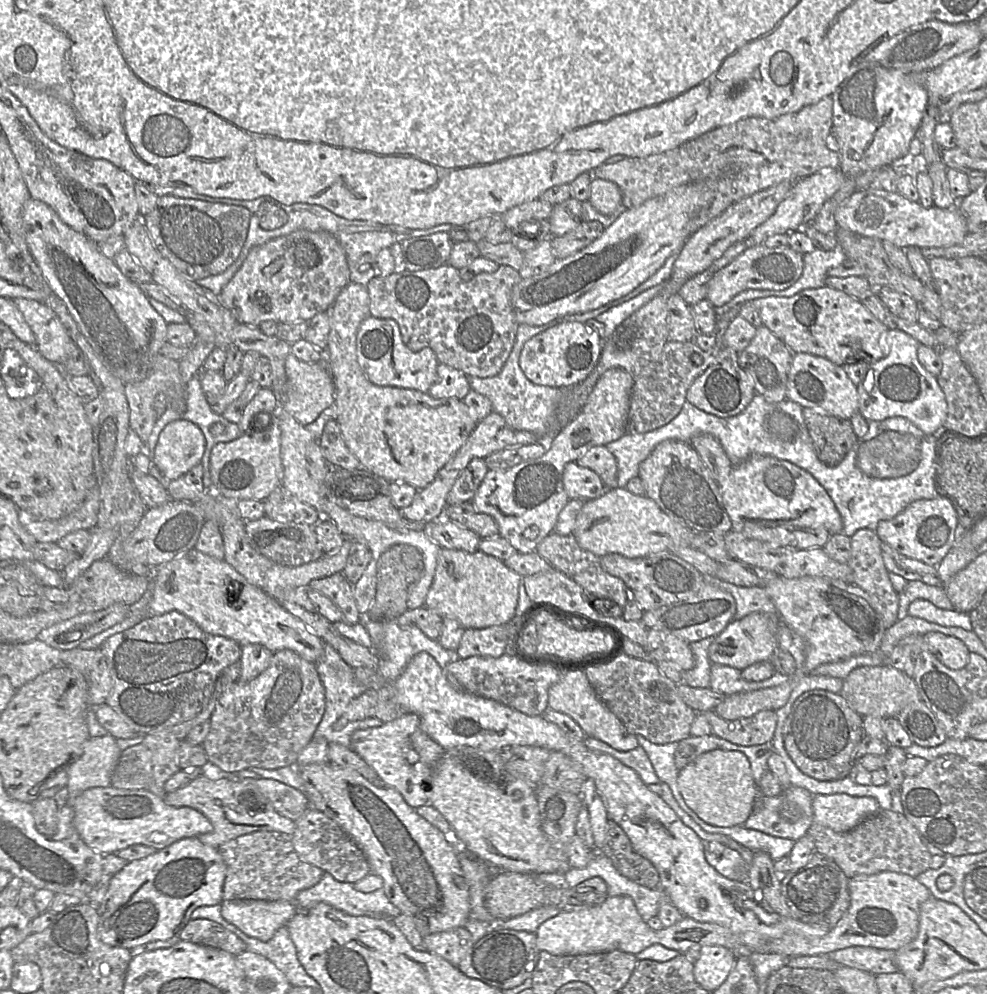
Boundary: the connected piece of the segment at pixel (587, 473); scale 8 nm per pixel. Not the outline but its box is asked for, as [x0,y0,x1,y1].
[562,462,607,500]

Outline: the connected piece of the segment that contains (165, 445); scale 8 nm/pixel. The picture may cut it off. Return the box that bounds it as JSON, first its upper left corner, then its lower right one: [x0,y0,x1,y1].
[152,420,206,480]

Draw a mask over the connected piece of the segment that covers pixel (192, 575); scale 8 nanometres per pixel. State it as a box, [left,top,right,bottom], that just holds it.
[149,548,325,663]

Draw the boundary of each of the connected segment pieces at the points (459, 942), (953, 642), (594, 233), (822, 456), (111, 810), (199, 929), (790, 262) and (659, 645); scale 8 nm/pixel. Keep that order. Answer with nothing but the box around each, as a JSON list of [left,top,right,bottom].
[[423,927,474,966],[922,632,970,670],[550,221,604,259],[803,409,857,467],[71,787,213,854],[178,919,247,956],[706,243,803,307],[646,630,694,671]]

